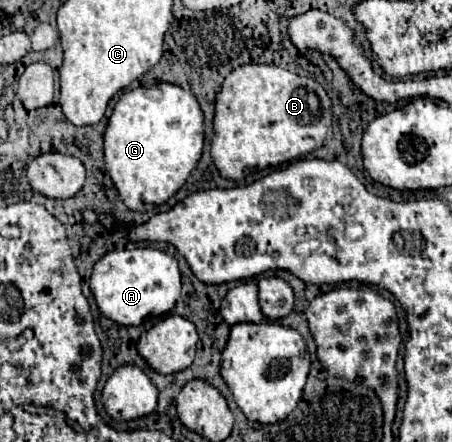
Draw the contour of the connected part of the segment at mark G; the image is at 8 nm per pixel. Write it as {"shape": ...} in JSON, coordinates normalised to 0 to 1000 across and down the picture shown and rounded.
{"shape":[[[387,190],[277,208],[232,294],[232,380],[285,475],[330,480],[383,448],[445,362],[454,326],[449,249],[436,222]]]}

